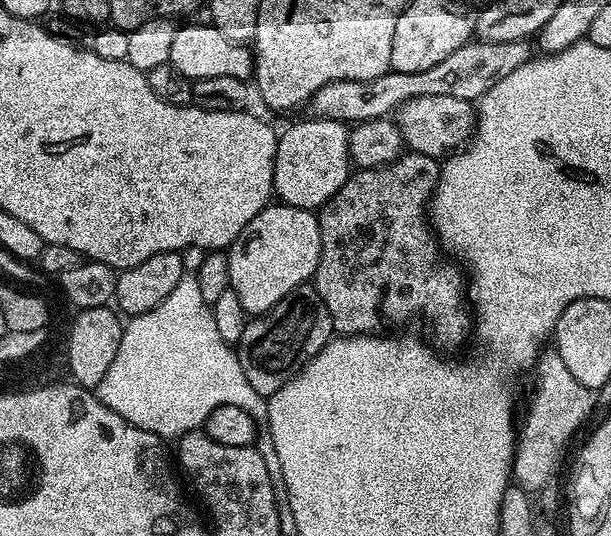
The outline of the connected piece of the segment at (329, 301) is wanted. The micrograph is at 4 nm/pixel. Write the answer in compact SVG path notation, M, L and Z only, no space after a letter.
M405 150L384 168L354 171L319 210L321 257L311 287L317 291L332 318L334 333L368 336L389 330L392 324L405 324L412 316L426 316L433 323L433 332L439 339L456 338L457 324L465 320L461 307L467 304L467 288L464 283L461 285L456 263L441 268L442 253L427 223L429 198L437 187L438 171L439 164L434 157Z

